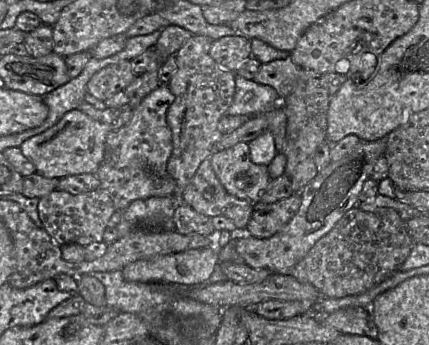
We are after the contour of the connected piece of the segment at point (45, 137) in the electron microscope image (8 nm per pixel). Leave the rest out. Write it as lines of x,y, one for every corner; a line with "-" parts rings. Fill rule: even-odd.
80,110
66,113
54,126
22,143
20,149
47,178
61,179
78,174
95,174
104,158
105,142
112,128
100,123

